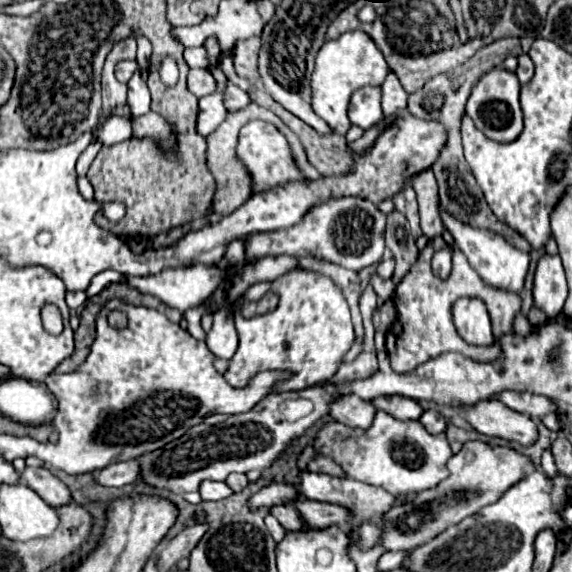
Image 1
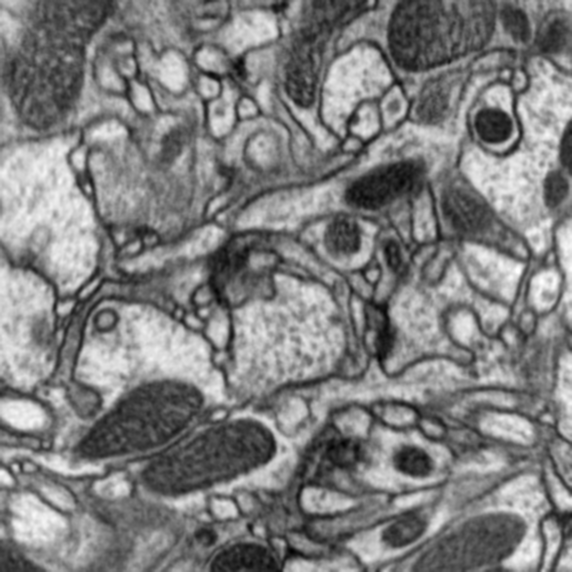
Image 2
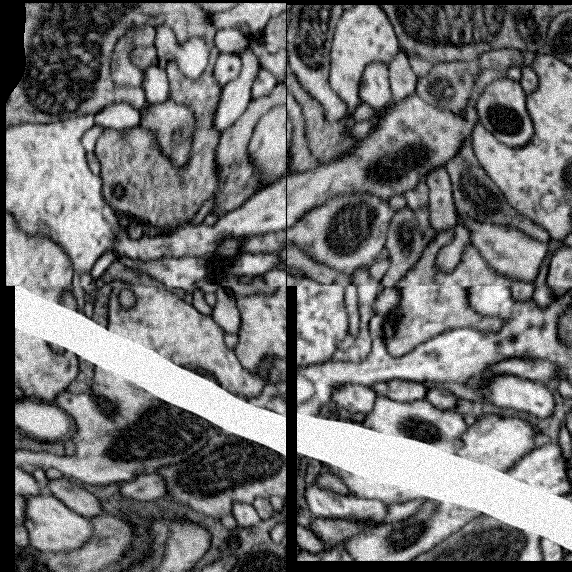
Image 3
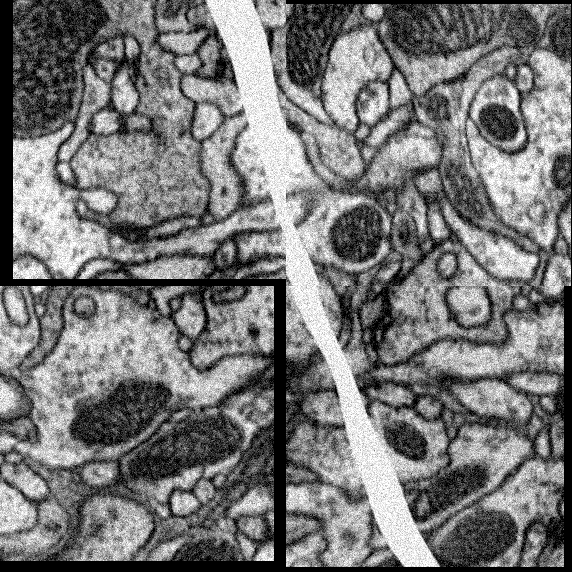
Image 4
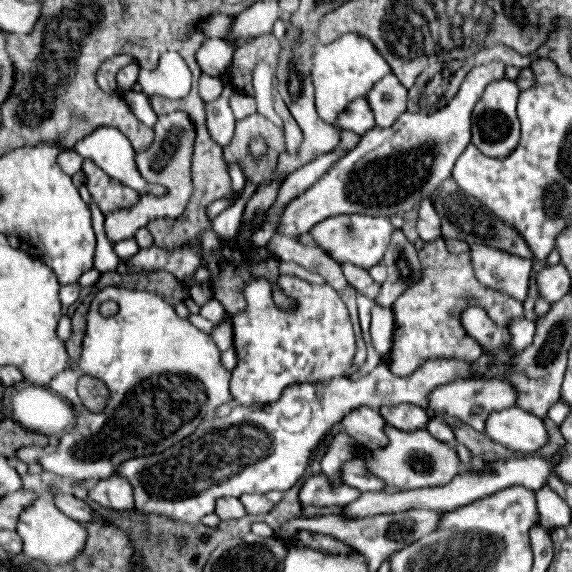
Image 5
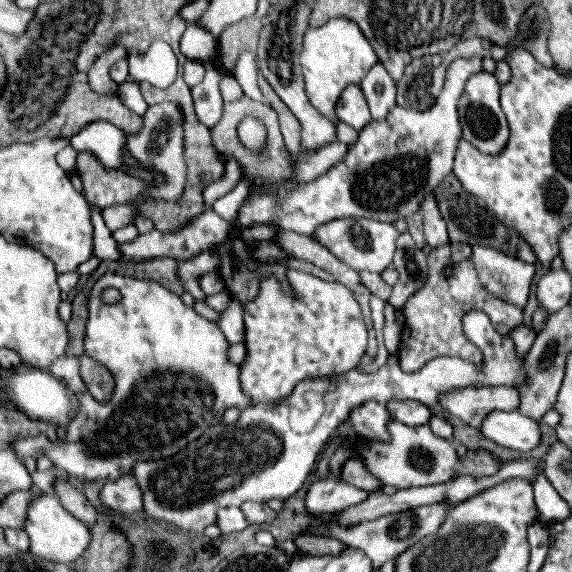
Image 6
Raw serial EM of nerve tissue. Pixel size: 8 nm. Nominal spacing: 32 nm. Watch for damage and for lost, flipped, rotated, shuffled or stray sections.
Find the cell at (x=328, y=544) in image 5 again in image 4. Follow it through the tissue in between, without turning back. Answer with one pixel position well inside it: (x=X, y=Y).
(x=255, y=528)

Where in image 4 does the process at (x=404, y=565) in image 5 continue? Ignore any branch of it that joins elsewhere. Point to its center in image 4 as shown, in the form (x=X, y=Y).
(x=490, y=536)

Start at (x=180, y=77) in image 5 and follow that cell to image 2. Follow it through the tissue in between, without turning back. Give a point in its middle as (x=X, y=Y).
(x=170, y=70)

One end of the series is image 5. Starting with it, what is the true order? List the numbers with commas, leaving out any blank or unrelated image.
5, 6, 2, 3, 1, 4

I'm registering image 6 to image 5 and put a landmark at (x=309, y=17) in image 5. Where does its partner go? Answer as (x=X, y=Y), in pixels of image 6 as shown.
(x=296, y=0)

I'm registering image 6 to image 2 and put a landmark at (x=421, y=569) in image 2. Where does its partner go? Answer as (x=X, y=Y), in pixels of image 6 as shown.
(x=420, y=566)

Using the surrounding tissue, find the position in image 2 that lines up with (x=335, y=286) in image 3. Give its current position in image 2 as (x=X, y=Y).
(x=327, y=301)

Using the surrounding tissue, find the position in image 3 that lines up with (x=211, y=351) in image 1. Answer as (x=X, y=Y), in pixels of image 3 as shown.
(x=216, y=322)

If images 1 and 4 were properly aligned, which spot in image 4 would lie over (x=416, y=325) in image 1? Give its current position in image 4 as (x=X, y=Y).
(x=409, y=316)

